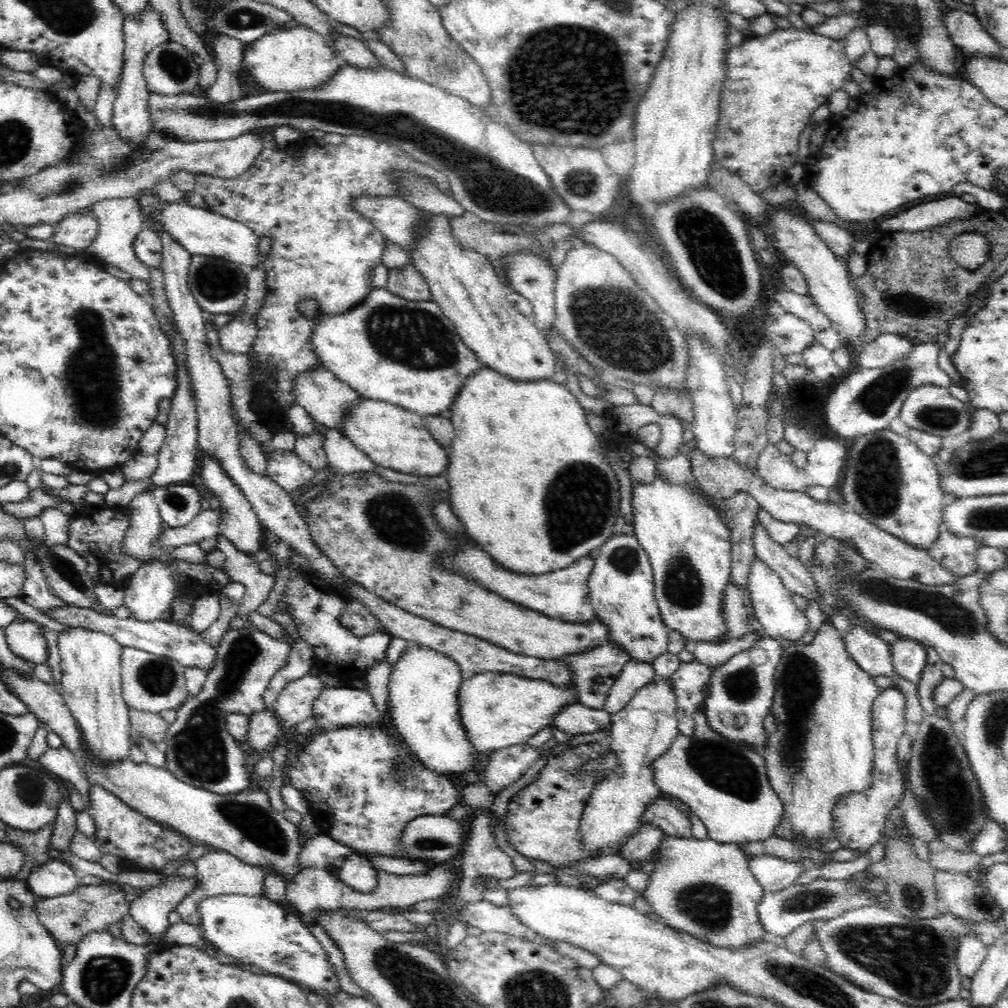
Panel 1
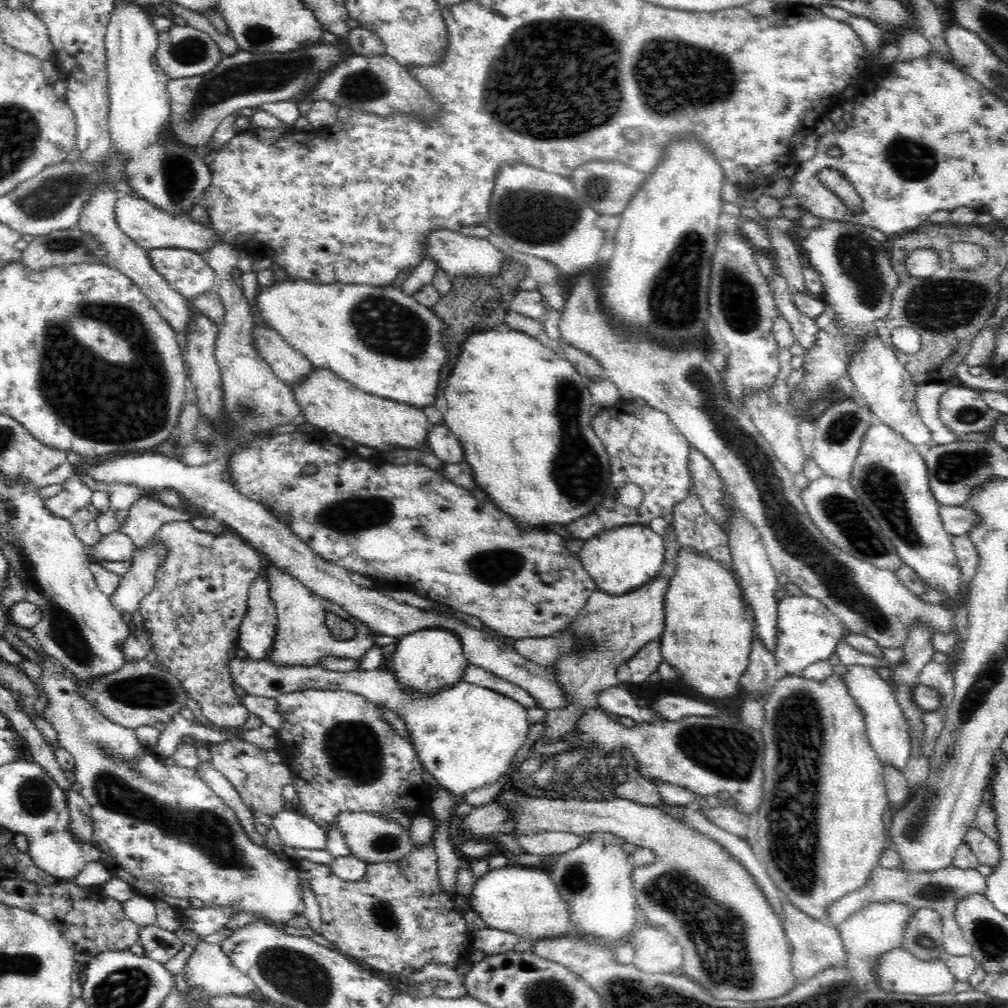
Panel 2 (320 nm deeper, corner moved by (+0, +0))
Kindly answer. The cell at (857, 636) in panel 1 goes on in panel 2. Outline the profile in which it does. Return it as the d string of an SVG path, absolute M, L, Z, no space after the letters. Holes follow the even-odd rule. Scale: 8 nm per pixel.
M850 665L846 669L847 674L844 681L850 696L854 698L864 713L871 747L876 751L882 764L891 764L904 772L910 758L910 750L912 750L912 737L910 737L908 719L898 703L891 681L882 679L875 667Z

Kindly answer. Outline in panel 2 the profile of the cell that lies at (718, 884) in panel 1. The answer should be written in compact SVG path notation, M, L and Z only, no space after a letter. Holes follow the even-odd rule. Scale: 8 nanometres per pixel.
M518 767L510 768L506 774L508 774L508 780L504 782L504 786L500 790L499 795L495 798L495 802L502 806L507 806L513 820L515 820L514 832L519 835L532 835L535 833L552 831L552 832L567 832L575 835L592 835L595 833L610 833L617 835L622 840L626 840L626 843L635 845L637 848L650 848L654 850L657 855L657 862L651 866L634 867L632 870L632 881L634 884L635 898L637 899L637 907L643 911L643 914L648 918L648 924L656 926L656 928L662 928L670 933L682 946L682 964L681 969L684 968L684 975L694 982L698 983L701 988L712 993L714 997L720 1000L734 999L742 1002L752 1002L761 1000L770 1000L773 998L781 997L783 994L788 994L789 990L792 990L798 983L792 969L792 957L791 957L791 945L785 936L785 930L782 924L782 917L774 913L774 909L770 907L765 894L760 890L758 884L754 883L750 872L746 871L746 868L742 866L742 863L720 844L714 840L706 837L697 830L686 826L679 820L672 818L666 813L662 813L658 807L644 806L637 802L632 802L625 798L608 798L602 801L584 800L584 799L561 799L558 797L531 797L530 795L522 795L519 787L515 787L511 783L511 777L515 774Z

